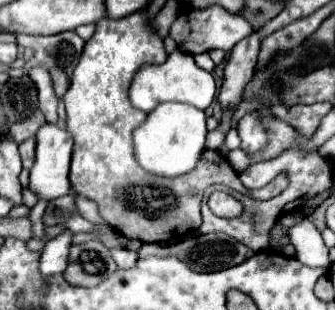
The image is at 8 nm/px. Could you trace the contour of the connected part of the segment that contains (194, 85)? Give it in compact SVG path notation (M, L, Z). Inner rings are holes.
M179 48L169 54L165 64L145 64L139 68L139 72L133 78L131 90L129 90L131 104L143 112L151 112L161 102L183 102L191 104L199 110L205 110L213 98L215 98L215 82L213 76L205 70L201 70L191 54L183 54Z

